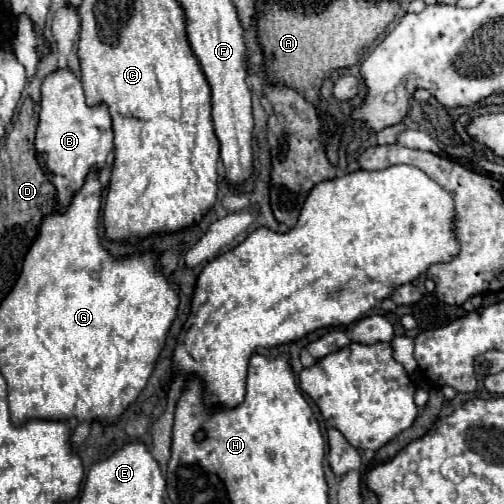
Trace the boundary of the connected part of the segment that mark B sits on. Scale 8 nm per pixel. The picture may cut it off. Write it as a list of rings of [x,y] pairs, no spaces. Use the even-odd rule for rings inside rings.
[[[57,68],[43,80],[35,150],[45,158],[53,176],[51,182],[57,188],[57,208],[65,208],[71,202],[71,196],[83,186],[89,168],[93,164],[103,168],[109,152],[113,150],[113,130],[107,106],[89,106],[85,102],[81,80],[71,68]]]

